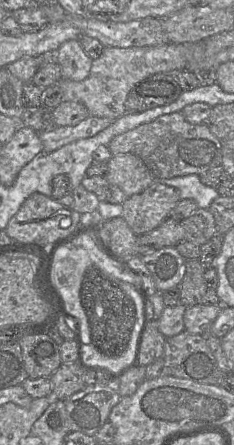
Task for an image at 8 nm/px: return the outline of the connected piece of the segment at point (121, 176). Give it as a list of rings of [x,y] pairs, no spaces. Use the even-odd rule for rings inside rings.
[[[133,153],[113,155],[107,163],[104,177],[111,185],[119,187],[126,197],[143,192],[158,179]]]

